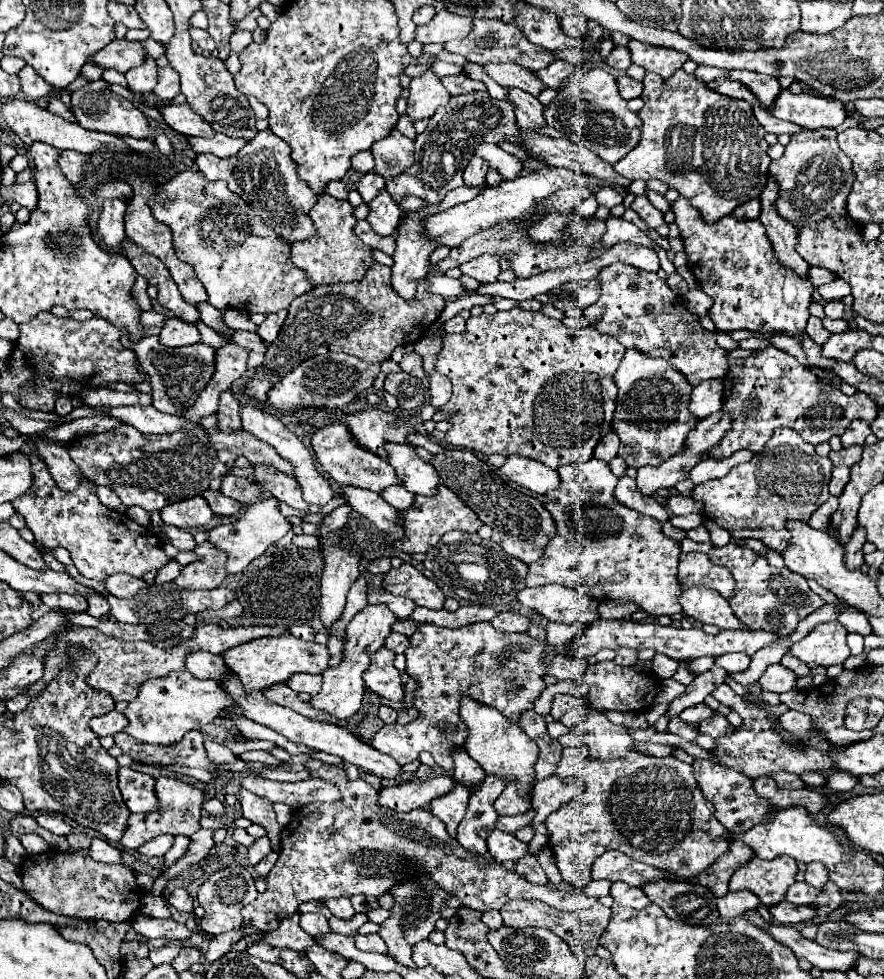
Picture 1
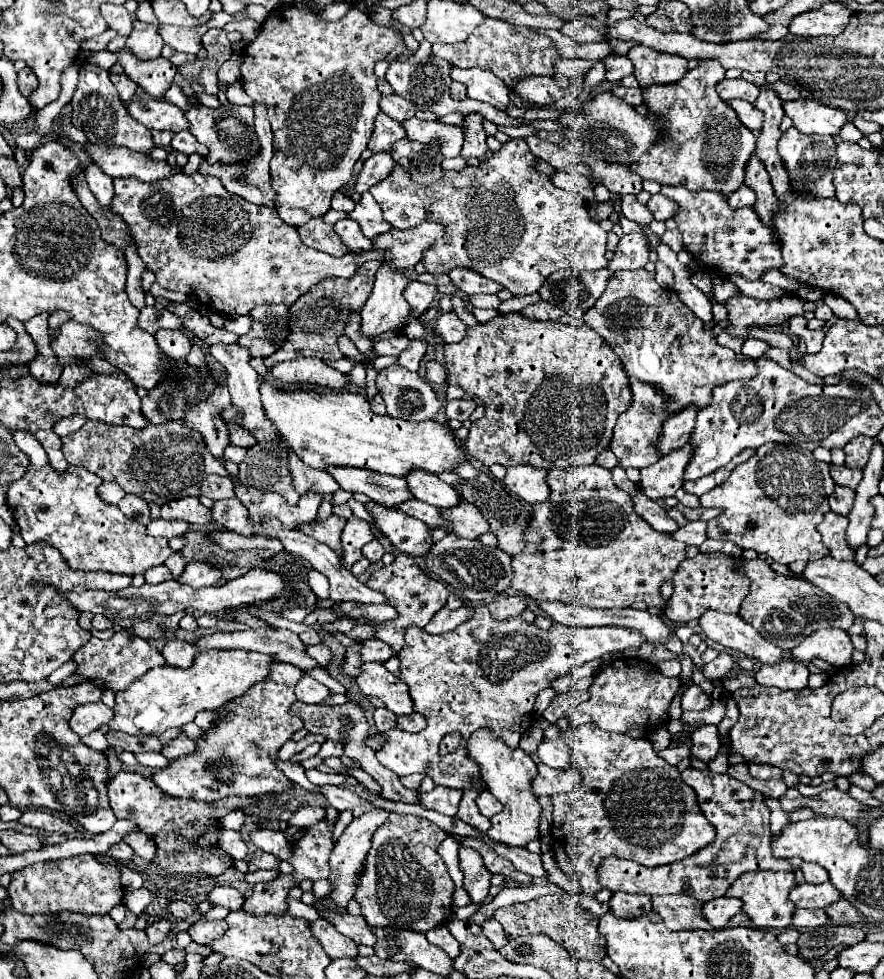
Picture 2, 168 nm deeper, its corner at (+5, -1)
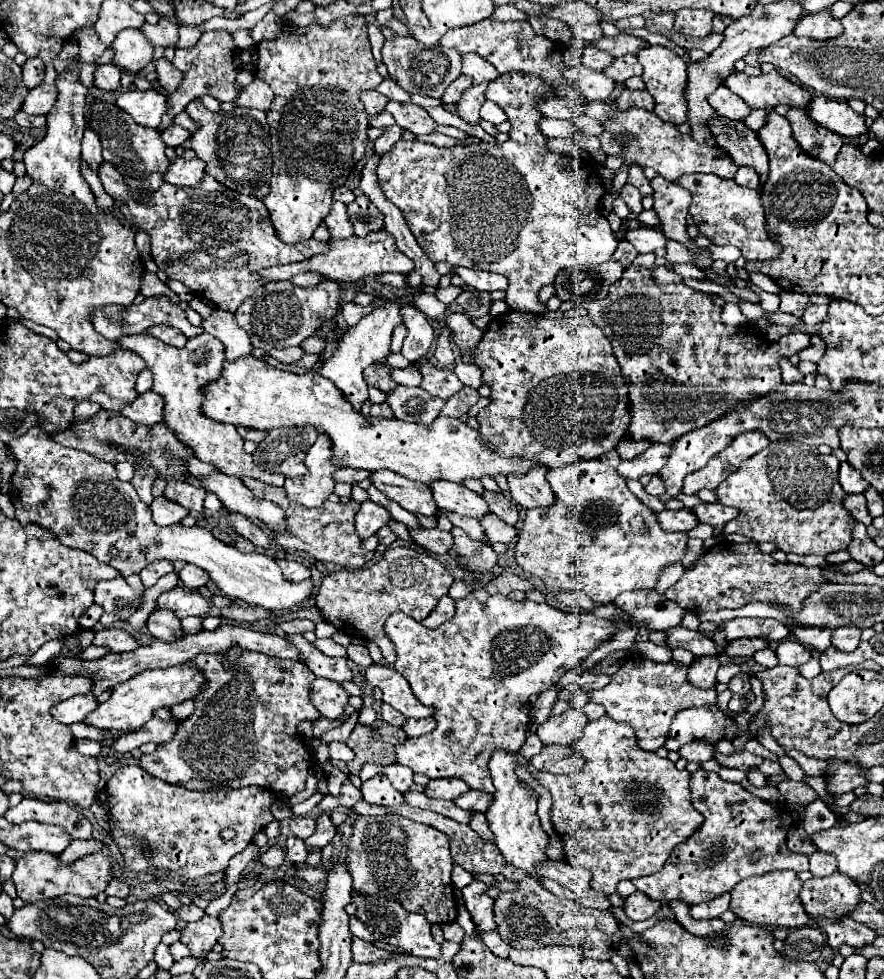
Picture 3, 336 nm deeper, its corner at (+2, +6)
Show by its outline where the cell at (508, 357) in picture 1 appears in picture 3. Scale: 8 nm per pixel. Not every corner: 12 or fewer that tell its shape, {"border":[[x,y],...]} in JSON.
{"border":[[508,310],[472,350],[478,434],[548,468],[628,430],[628,384],[584,318]]}

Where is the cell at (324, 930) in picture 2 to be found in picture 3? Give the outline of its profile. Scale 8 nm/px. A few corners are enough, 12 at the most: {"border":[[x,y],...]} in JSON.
{"border":[[352,940],[354,962],[376,962],[388,956],[366,940]]}

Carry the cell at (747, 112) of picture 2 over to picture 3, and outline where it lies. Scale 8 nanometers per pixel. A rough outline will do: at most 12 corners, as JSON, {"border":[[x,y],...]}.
{"border":[[726,86],[710,94],[708,102],[730,120],[744,120],[752,112]]}

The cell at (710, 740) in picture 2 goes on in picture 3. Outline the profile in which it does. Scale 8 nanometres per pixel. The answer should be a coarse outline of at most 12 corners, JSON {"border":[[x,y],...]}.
{"border":[[706,740],[684,744],[678,754],[692,762],[714,758],[714,744]]}

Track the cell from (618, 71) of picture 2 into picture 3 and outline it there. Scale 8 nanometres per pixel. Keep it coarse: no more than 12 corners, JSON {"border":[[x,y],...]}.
{"border":[[636,56],[614,58],[604,74],[622,84],[642,76]]}

